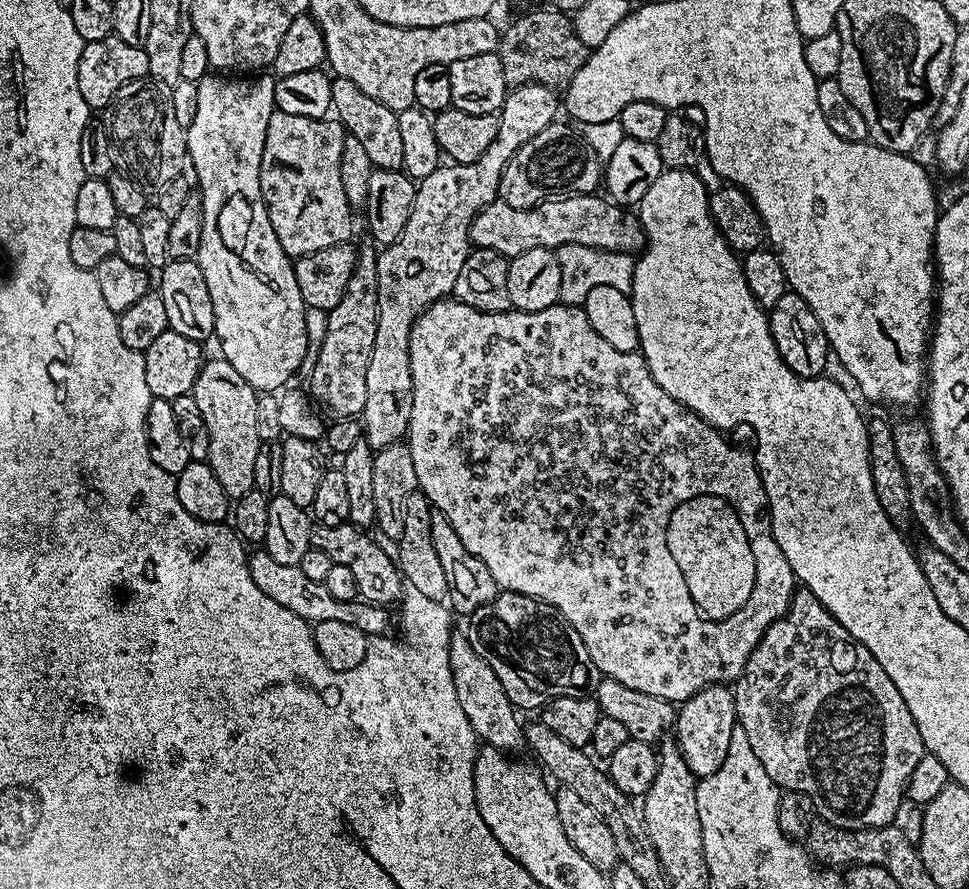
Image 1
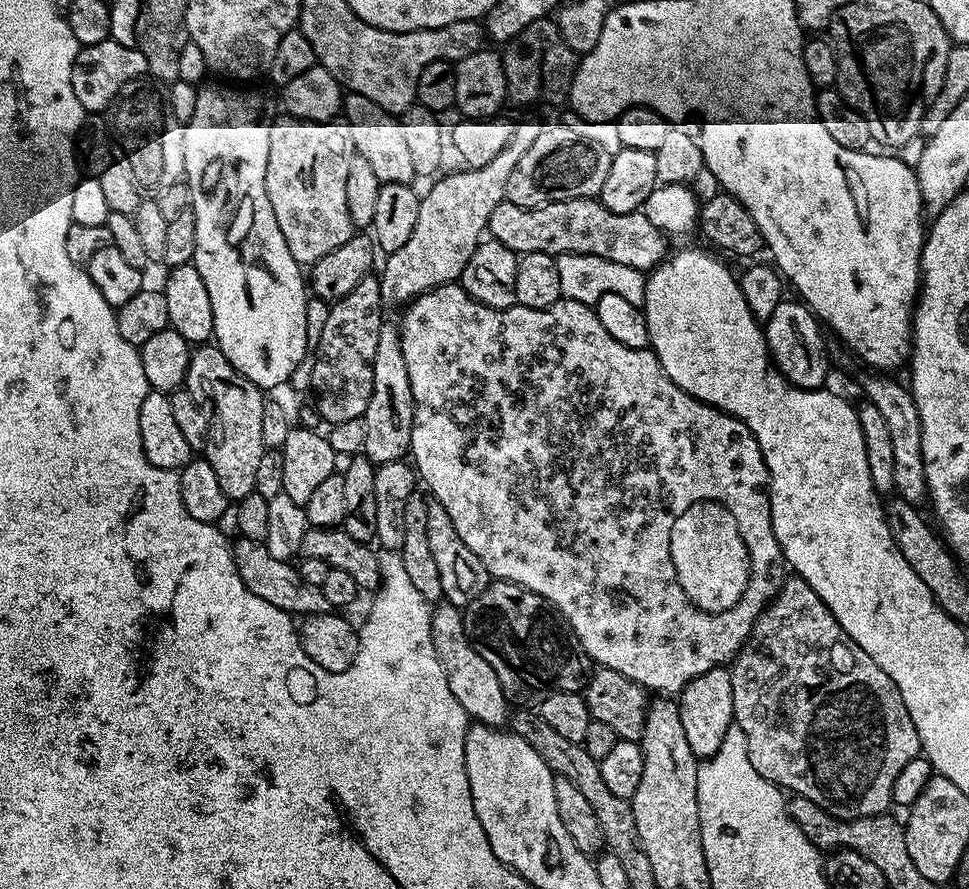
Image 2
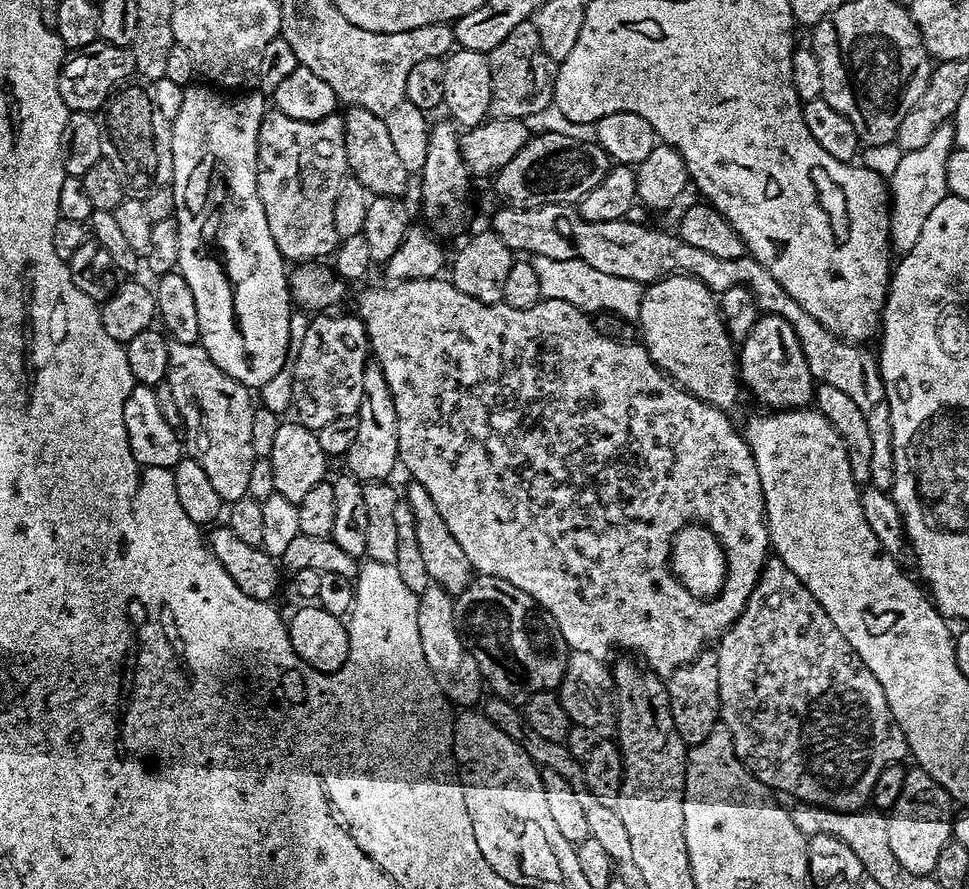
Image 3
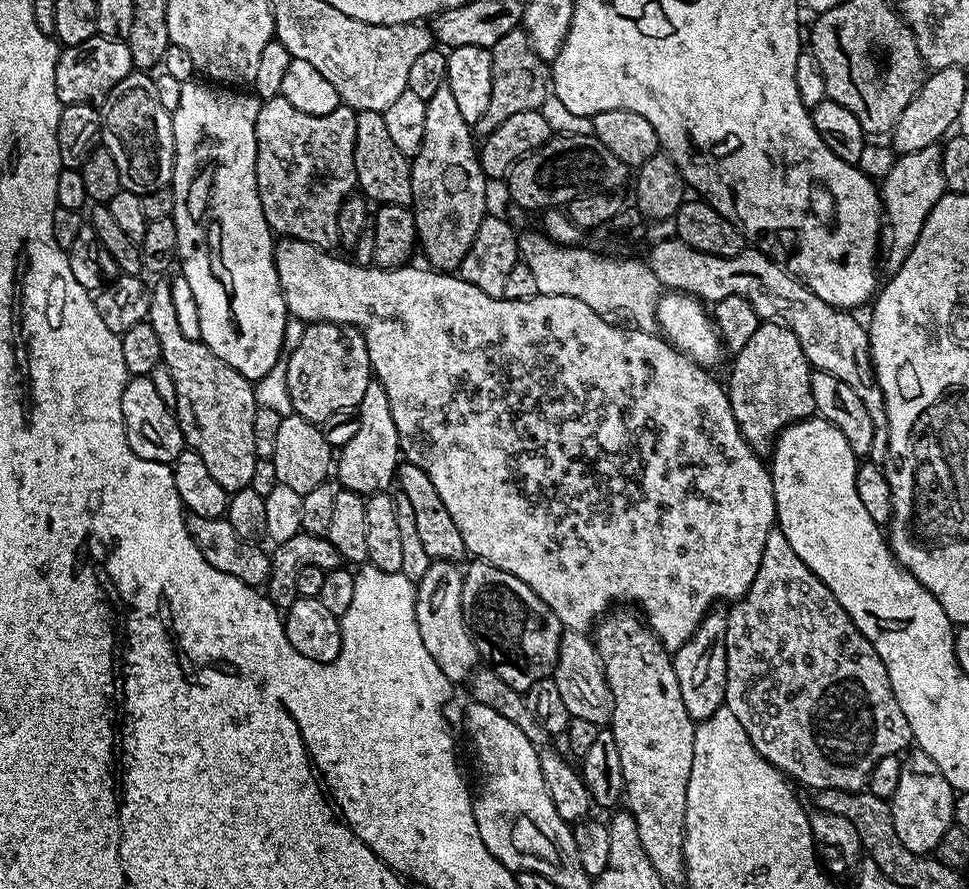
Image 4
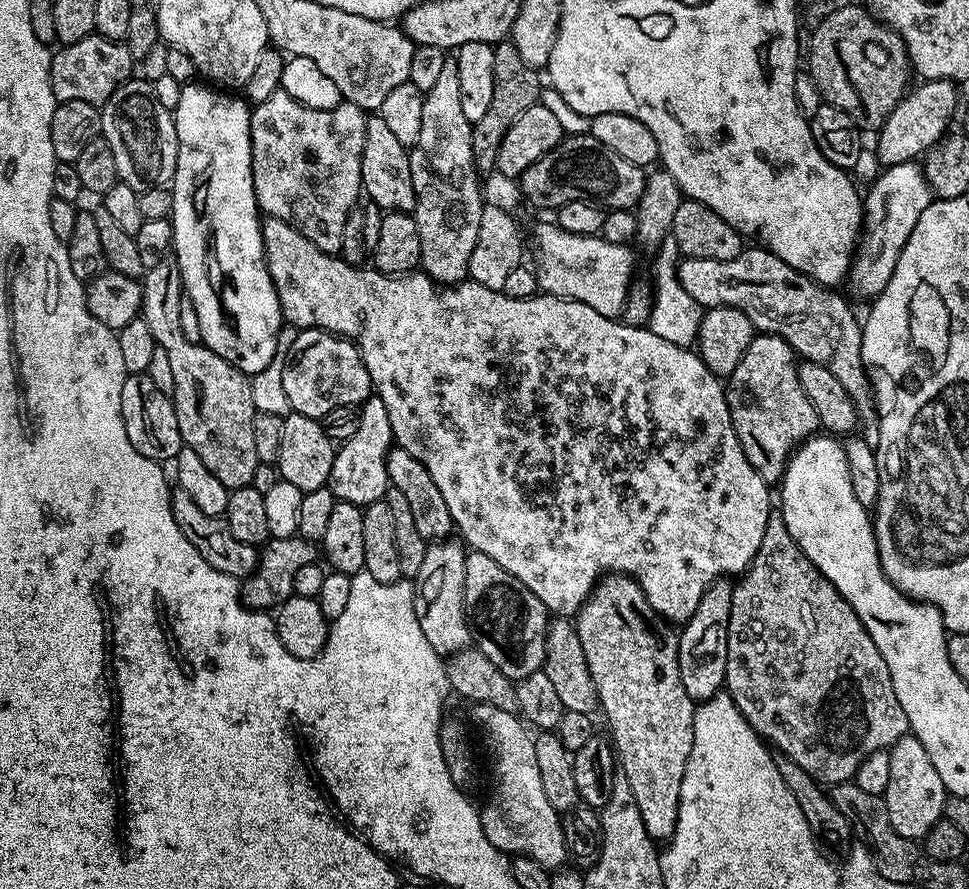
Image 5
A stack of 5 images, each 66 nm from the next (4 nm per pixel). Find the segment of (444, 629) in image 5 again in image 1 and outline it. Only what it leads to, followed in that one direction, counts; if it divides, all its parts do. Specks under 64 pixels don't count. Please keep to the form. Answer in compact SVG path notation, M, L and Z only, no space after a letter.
M453 631L448 641L448 665L454 678L454 690L458 690L458 702L462 702L462 710L475 730L477 737L487 745L501 750L511 750L525 743L522 720L516 717L512 709L513 697L498 674L478 654L473 637L464 632Z

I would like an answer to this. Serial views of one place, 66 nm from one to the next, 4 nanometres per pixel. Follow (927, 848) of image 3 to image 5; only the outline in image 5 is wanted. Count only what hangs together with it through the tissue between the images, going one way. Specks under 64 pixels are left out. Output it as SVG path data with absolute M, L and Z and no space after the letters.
M914 735L898 738L887 753L890 758L890 782L886 782L883 798L888 825L902 834L902 838L923 841L924 835L944 816L946 793L942 778L938 778L938 770L934 770L934 762L930 762L926 746L922 746Z

